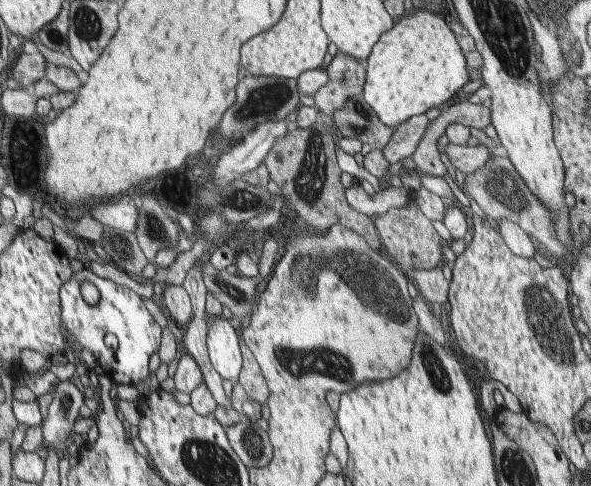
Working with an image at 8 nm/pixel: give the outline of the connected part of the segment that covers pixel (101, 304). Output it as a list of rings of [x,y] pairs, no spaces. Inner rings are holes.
[[[85,268],[74,272],[70,281],[62,284],[61,289],[62,319],[66,329],[80,343],[80,349],[88,349],[106,376],[112,382],[135,384],[148,377],[148,363],[154,353],[160,349],[162,327],[148,313],[142,299],[128,287],[116,285],[114,281],[99,277]],[[83,281],[93,283],[99,291],[100,299],[95,306],[88,305],[82,297],[80,286]],[[114,335],[118,339],[116,347],[108,347],[104,337]]]

